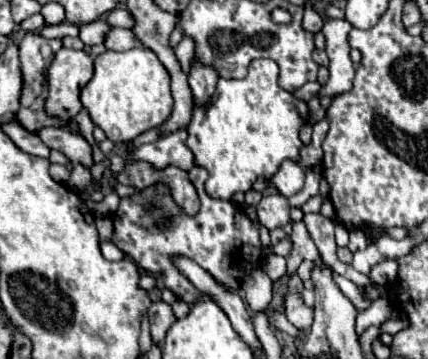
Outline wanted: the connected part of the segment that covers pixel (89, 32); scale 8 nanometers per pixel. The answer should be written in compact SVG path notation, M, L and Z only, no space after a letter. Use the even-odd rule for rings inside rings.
M97 19L97 21L93 21L93 23L87 23L87 25L81 25L79 29L81 29L81 33L79 33L79 37L81 37L81 41L85 43L85 45L99 45L99 43L103 43L103 37L107 35L105 33L105 21L101 19Z

